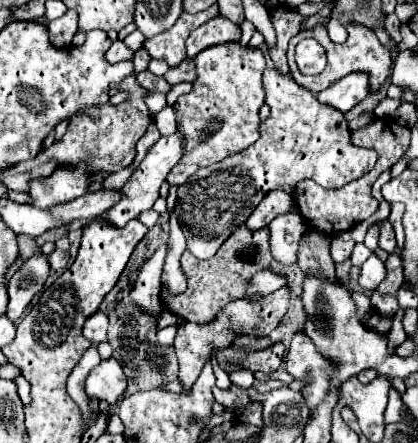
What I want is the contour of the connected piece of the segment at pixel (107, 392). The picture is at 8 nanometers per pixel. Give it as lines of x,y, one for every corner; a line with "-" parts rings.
115,357
103,359
95,369
89,371
85,379
85,393
89,397
97,397
115,405
127,387
123,367

